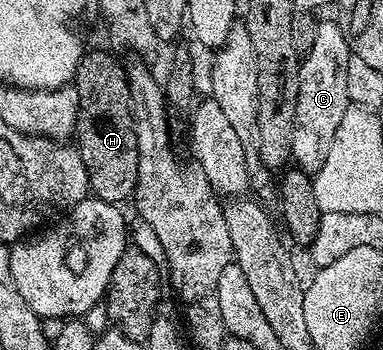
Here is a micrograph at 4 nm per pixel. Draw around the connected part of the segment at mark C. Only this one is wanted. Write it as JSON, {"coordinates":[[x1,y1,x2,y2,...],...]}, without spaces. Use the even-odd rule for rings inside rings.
{"coordinates":[[322,19,315,30,315,43,309,52,304,53,301,69,299,70,299,98,295,102,295,130,291,138,293,154,292,163,298,169,308,174,316,174,327,162,327,153,331,151,331,142,335,140,336,130,347,110,351,107,351,101,347,94,347,66,350,58,349,43,343,38,343,30,332,19]]}

